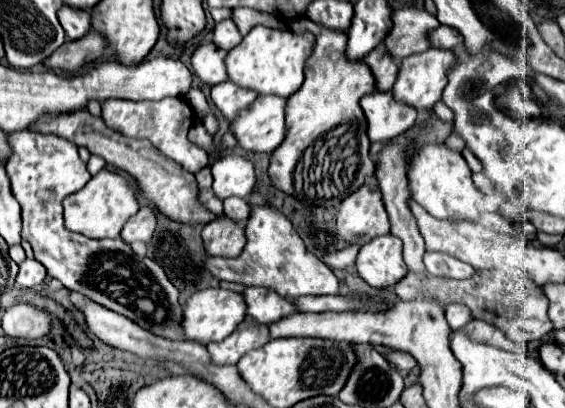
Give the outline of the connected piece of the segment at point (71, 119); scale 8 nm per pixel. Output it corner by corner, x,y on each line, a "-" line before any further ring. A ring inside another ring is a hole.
83,106
83,110
75,110
75,114
63,114
63,118
49,118
47,122
39,122
39,126
31,126
31,130
39,132
39,134
55,134
61,138
67,138
69,142
73,142
75,146
83,146
87,148
91,154
101,156
107,164
125,170
127,174
131,174
137,184
141,194
167,218
175,220
175,222
183,222
183,224
209,224
221,216
211,214
209,210
203,210
203,206
199,206
199,188
195,186
195,176
187,170
183,170
175,160
167,158
165,154
159,154
159,150
155,150
155,146
151,146
151,142
147,140
133,140
127,138
111,128
105,126
105,122
97,116
91,116
87,112
87,108

